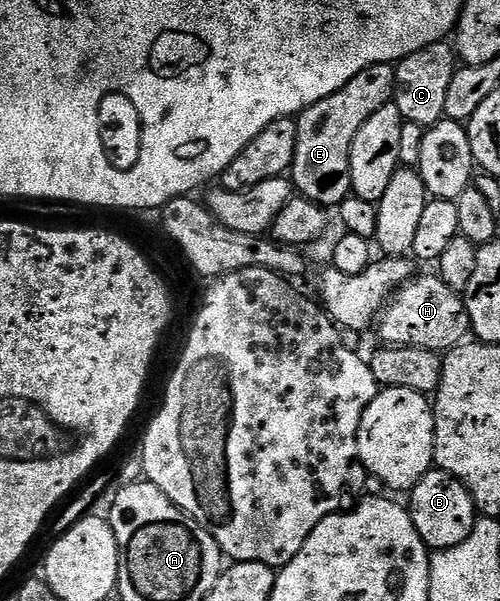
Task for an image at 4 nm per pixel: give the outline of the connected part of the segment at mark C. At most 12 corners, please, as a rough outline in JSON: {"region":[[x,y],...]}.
{"region":[[443,40],[394,66],[392,105],[429,128],[446,118],[456,50]]}

